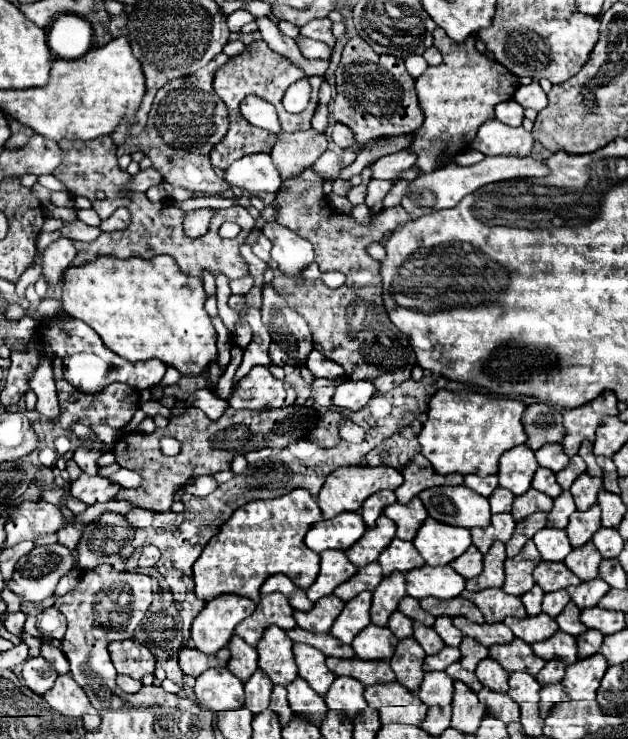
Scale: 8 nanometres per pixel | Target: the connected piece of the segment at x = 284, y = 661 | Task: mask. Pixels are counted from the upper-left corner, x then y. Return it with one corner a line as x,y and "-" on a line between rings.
277,625
265,629
265,635
257,645
259,667
269,675
275,685
289,685
297,677
291,647
293,641

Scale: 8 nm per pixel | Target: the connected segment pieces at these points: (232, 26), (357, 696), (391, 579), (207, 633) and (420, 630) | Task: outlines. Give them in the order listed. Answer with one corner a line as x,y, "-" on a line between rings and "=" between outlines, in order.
235,11
235,13
231,13
229,17
227,17
227,25
229,25
229,31
231,33
239,33
241,31
241,27
245,25
245,23
253,22
253,15
251,13
247,13
247,11
=
337,677
325,695
325,703
329,709
341,711
353,719
361,709
367,707
363,699
363,689
365,687
351,677
=
391,573
381,581
381,585
373,591
373,605
371,605
371,621
379,627
385,627
391,613
397,611
399,601
405,597
405,575
=
223,595
211,599
203,611
193,619
191,639
193,647
203,653
217,653
223,649
237,623
255,611
255,603
239,595
=
419,621
413,623
413,629
415,629
413,637
419,641
419,645
425,649
427,655
435,655
435,653
439,653
439,651
445,647
445,643
441,641
441,637
435,633
435,629
425,627
425,625
419,623

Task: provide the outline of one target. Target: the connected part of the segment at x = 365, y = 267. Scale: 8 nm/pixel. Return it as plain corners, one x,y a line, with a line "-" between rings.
305,169
299,177
285,181
277,193
275,203
279,205
277,221
313,243
319,269
341,271
347,275
347,283
339,289
329,289
323,281
293,283
291,277
277,277
271,281
273,289
285,297
291,309
305,317
311,327
315,349
331,361
339,363
345,369
347,379
371,381
381,393
399,387
411,377
411,369
415,367
415,351
411,349
407,337
397,331
385,313
379,261
371,259
365,249
369,243
381,241
399,225
407,223
411,219
409,213
405,213
401,205
383,209
373,219
373,225
363,227
355,223
351,215
331,211
323,195
323,179
317,177
313,169

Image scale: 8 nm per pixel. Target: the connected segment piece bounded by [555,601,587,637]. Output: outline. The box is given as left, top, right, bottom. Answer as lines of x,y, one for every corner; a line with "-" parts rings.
571,601
571,603
555,617
555,621
557,621
557,625
559,625
561,631
565,631
565,633
569,633
569,635
573,635
573,637
579,637
581,633
587,631
587,627
579,621
579,615
581,615
581,611
579,611
577,605

